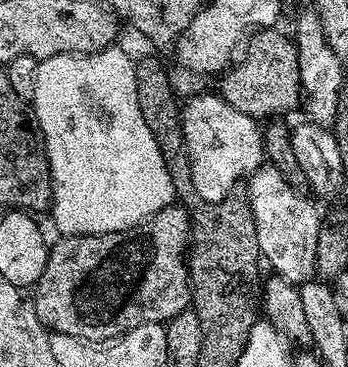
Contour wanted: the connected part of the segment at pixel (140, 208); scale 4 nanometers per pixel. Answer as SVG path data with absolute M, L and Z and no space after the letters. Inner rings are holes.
M117 45L110 46L107 50L101 50L95 54L61 54L39 61L36 72L36 96L32 103L32 117L39 130L42 131L42 143L46 146L46 155L50 165L50 183L54 200L52 203L52 215L54 214L54 226L62 236L72 234L107 234L108 232L120 232L121 230L133 230L141 226L147 218L151 218L156 212L160 212L165 206L175 201L176 195L172 176L164 164L164 156L160 152L160 144L156 144L156 136L152 136L152 128L144 120L144 112L140 108L138 99L138 77L134 71L135 59L129 58L124 51L118 50Z

